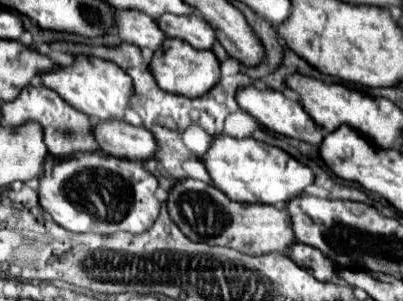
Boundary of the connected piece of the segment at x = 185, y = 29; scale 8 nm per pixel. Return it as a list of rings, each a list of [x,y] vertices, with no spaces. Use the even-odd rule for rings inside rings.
[[[159,16],[159,28],[171,38],[181,38],[197,50],[209,50],[215,42],[213,28],[201,16]]]

